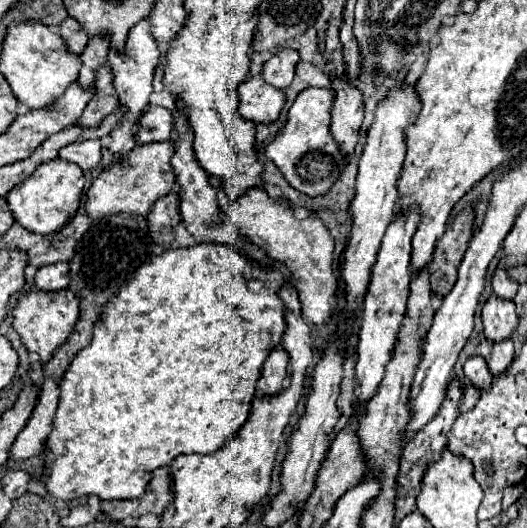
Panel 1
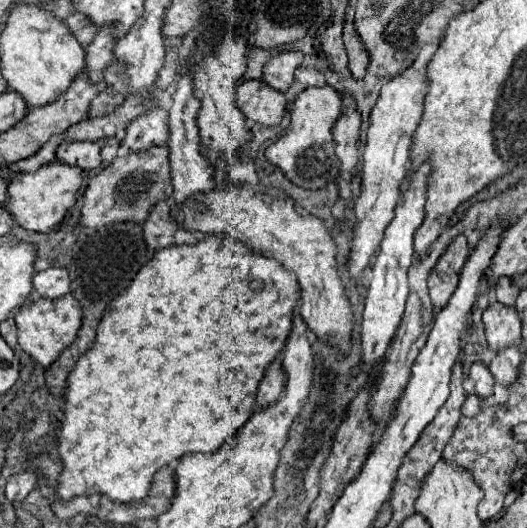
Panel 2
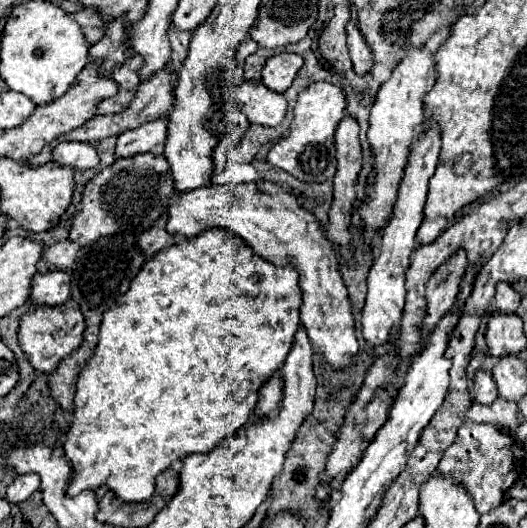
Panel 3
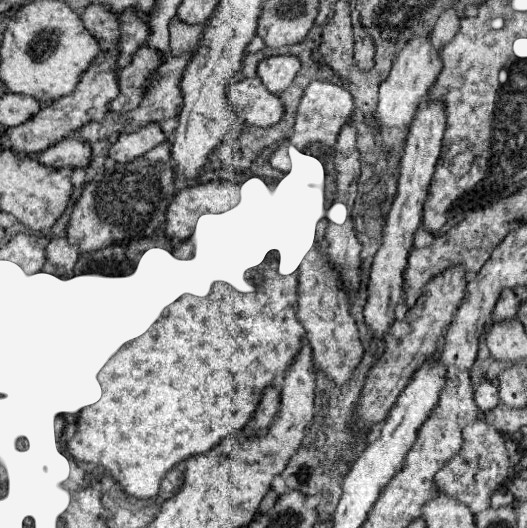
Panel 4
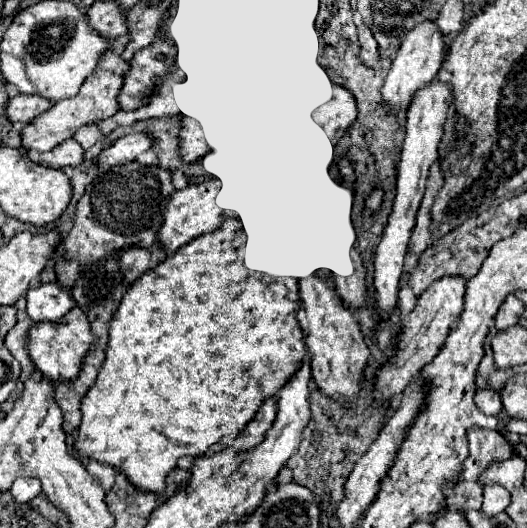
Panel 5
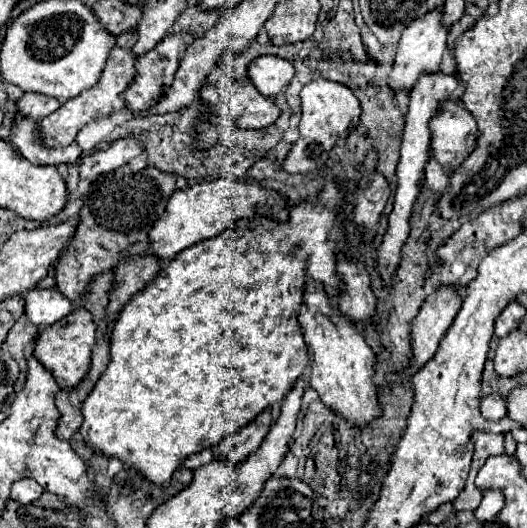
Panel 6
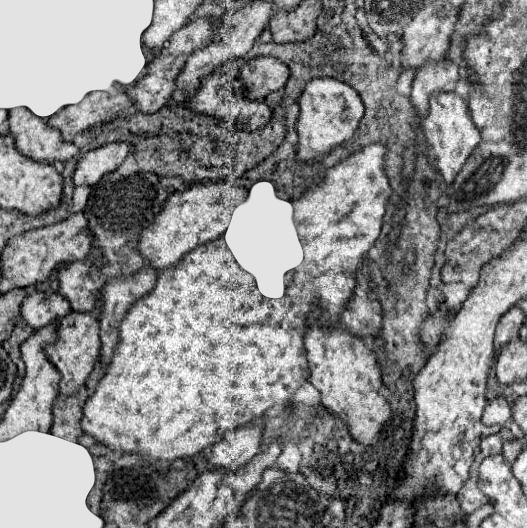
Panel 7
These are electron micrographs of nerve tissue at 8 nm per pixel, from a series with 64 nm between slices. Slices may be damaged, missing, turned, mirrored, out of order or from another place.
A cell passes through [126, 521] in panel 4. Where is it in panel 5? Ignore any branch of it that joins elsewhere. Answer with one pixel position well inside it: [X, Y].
[132, 511]

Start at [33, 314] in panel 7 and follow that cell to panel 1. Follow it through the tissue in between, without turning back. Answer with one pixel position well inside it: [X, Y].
[56, 277]

